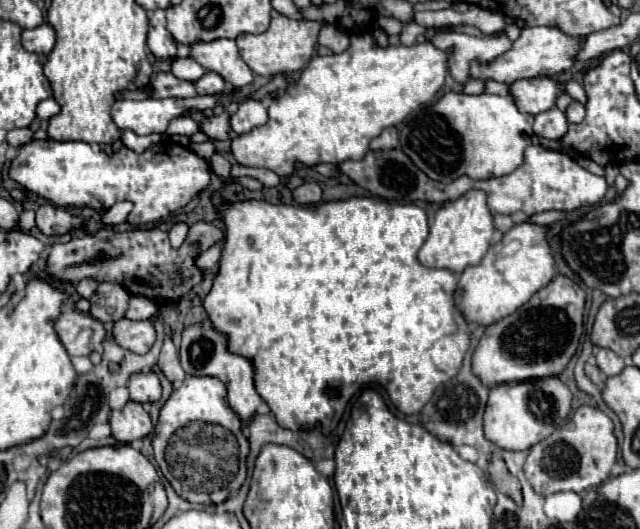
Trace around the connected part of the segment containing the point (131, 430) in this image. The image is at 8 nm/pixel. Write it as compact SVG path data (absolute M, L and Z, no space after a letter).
M129 401L119 411L111 411L109 425L111 425L111 435L119 443L131 443L135 439L143 439L153 431L149 413L143 409L141 403L135 401Z

